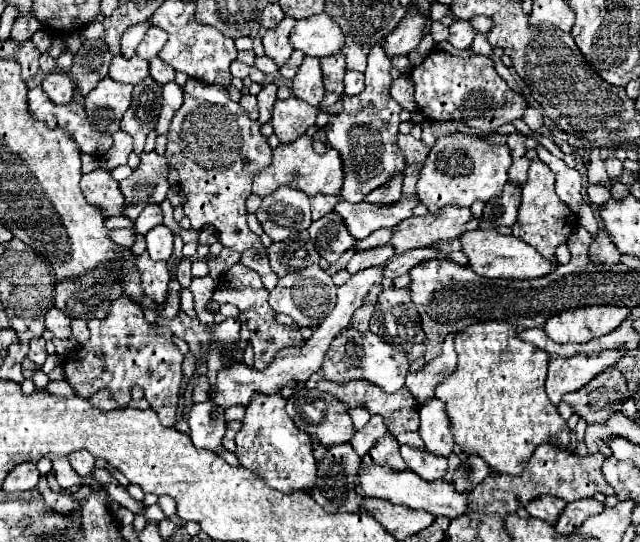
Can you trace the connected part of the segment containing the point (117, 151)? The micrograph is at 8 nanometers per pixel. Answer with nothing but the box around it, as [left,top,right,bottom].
[99,130,133,170]

